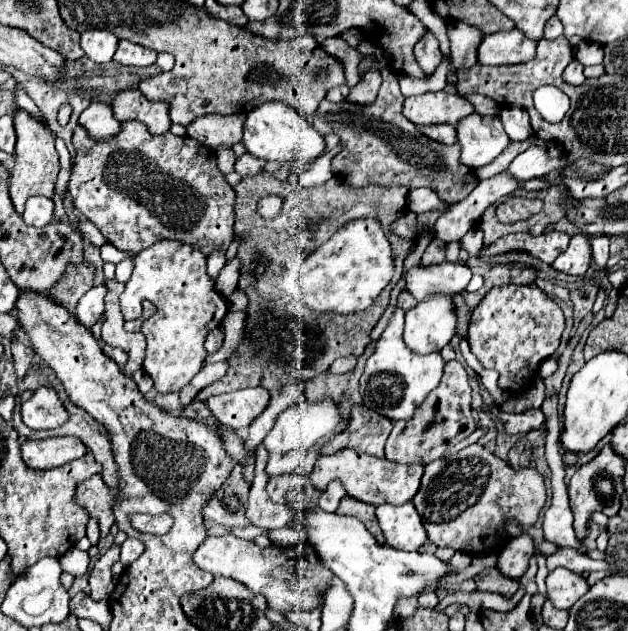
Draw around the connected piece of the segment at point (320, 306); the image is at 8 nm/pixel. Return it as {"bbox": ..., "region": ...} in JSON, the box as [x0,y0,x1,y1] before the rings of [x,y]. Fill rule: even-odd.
{"bbox":[300,220,394,312],"region":[[[352,220],[302,264],[300,288],[306,306],[316,312],[362,312],[386,288],[394,274],[392,248],[378,220]]]}

